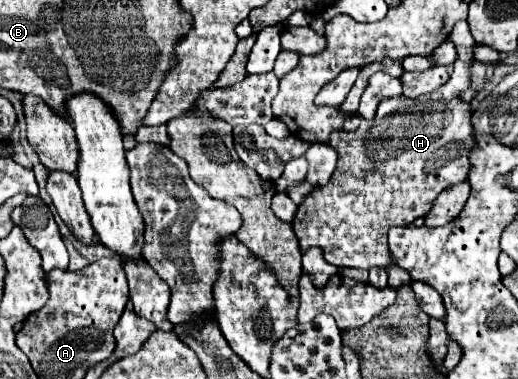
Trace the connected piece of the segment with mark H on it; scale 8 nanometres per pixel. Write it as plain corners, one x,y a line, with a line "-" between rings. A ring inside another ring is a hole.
465,19
457,21
451,35
449,35
457,47
457,61
451,75
451,81
447,87
451,87
449,93
443,95
443,91
437,91
437,103
445,103
443,111
437,113
391,113
387,109
387,115
375,115
375,119
365,121
361,119
361,125
355,131
333,131
329,145
337,151
337,169
331,175
329,183
325,187
313,189
305,201
299,205
295,219
293,219
293,231
299,239
299,249
305,253
311,247
319,247
323,251
323,259
335,267
355,267
355,269
371,269
371,267
387,267
389,273
389,287
397,289
405,283
409,283
407,271
401,267
389,269
389,253
387,253
387,231
393,225
411,225
417,217
425,217
433,201
441,191
447,187
461,183
469,175
469,151
473,141
473,127
471,127
471,113
469,103
463,103
459,99
459,93
469,87
469,73
471,67
467,63
473,63
473,45
475,39
469,31
469,23

